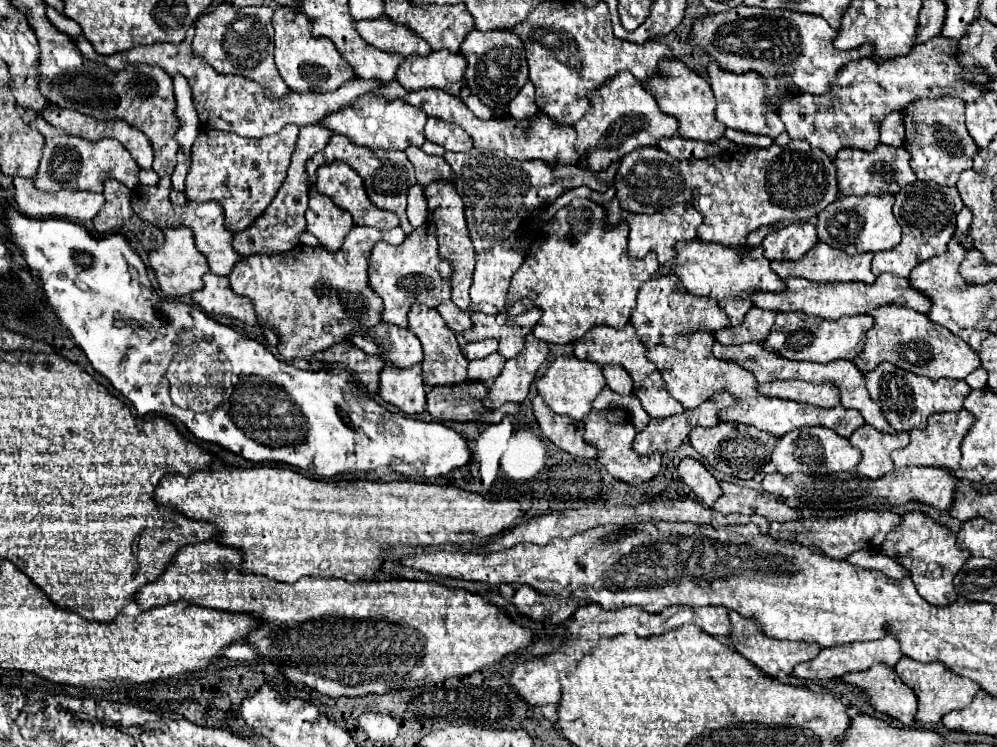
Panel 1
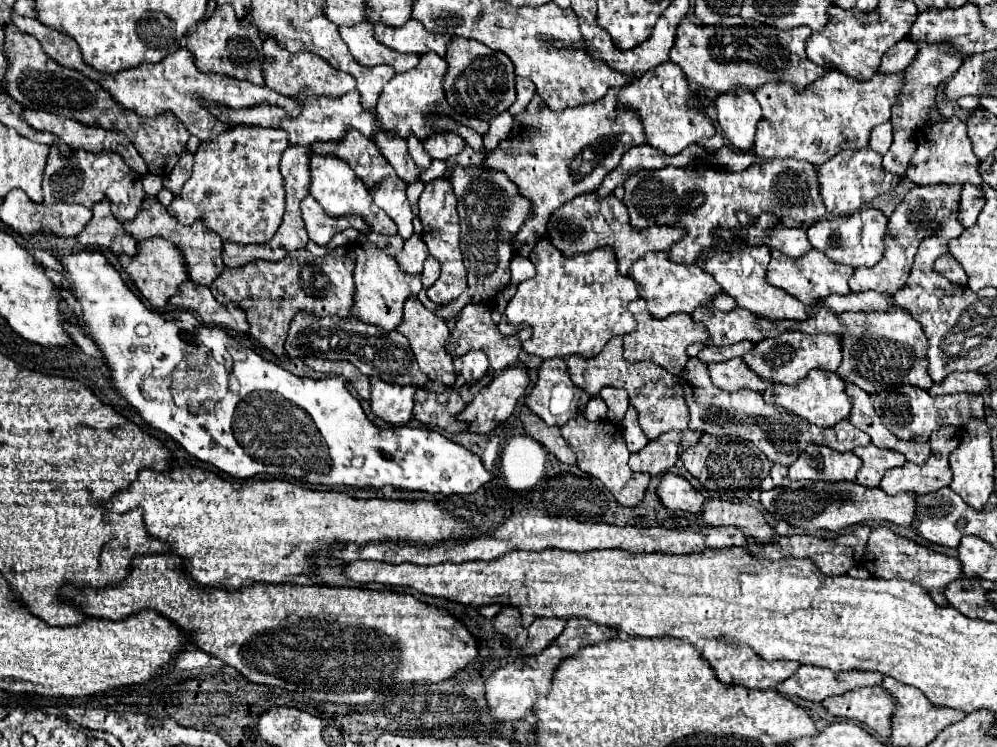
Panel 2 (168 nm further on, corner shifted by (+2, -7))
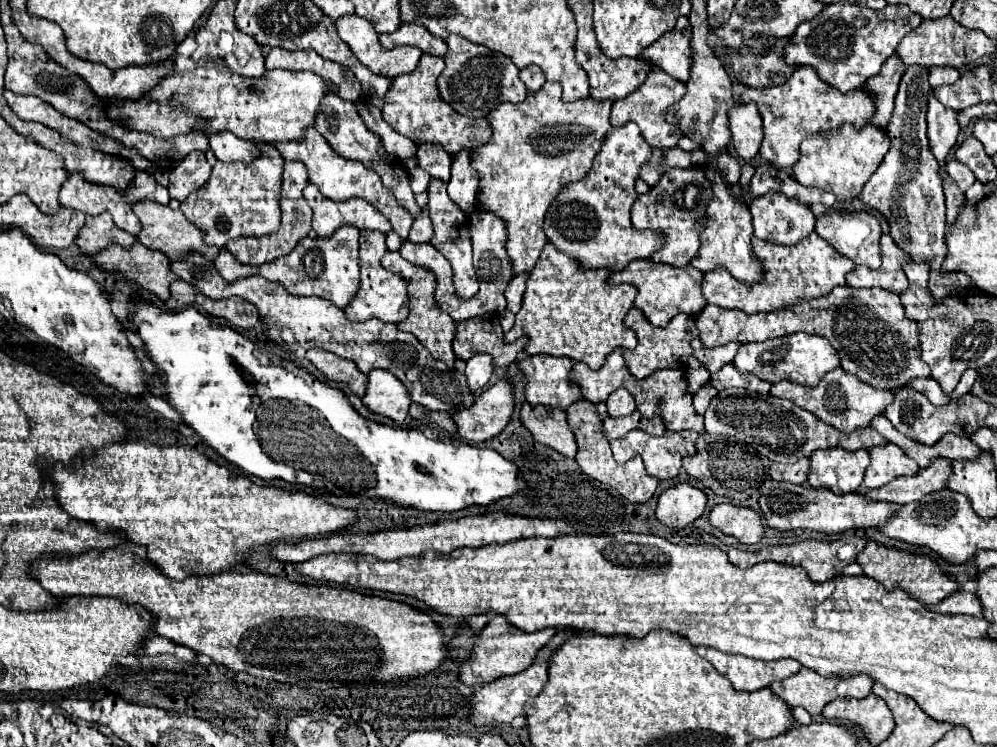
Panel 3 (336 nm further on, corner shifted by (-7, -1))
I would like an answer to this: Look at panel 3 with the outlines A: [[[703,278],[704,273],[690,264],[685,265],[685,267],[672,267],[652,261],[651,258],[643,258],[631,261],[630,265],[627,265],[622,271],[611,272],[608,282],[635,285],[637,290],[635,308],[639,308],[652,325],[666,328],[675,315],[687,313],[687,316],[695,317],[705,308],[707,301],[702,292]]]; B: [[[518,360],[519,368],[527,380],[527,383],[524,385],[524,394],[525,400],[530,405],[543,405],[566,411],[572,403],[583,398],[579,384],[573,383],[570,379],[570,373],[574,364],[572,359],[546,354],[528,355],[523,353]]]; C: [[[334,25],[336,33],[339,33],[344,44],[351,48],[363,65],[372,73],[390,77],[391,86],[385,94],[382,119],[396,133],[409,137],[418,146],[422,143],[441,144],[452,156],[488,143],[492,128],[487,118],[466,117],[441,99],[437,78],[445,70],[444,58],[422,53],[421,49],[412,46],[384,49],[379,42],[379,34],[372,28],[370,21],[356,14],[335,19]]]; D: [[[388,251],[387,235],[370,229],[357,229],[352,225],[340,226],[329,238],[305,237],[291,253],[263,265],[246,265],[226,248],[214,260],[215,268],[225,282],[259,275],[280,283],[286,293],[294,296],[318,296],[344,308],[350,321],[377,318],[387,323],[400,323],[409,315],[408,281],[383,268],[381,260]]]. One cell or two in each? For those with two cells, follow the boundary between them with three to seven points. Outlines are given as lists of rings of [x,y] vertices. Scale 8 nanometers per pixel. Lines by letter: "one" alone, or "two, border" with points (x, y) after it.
A: one
B: one
C: two, border (423, 53), (416, 67), (411, 72), (395, 76), (391, 80)
D: two, border (360, 230), (357, 241), (359, 285), (355, 296), (344, 308)

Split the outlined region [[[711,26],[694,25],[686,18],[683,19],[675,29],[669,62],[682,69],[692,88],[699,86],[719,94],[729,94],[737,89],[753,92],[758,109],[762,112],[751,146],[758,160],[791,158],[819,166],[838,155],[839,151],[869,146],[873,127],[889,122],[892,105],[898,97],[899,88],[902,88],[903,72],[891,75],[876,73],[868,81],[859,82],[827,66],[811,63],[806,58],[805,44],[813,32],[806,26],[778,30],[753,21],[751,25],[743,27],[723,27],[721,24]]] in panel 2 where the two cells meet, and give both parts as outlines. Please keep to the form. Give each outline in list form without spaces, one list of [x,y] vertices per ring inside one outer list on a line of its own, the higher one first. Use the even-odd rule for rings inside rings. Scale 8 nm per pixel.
[[[685,18],[675,29],[669,62],[682,69],[692,88],[699,86],[719,94],[729,94],[737,89],[753,92],[768,82],[788,81],[801,90],[830,70],[806,58],[806,40],[813,33],[806,26],[778,30],[753,21],[751,25],[743,27],[723,27],[721,24],[711,26],[694,25]]]
[[[830,69],[801,90],[797,90],[793,83],[788,81],[764,83],[753,91],[762,115],[758,121],[751,151],[758,160],[791,158],[819,166],[834,155],[838,155],[839,151],[869,146],[873,127],[889,122],[892,105],[898,97],[899,88],[902,88],[902,80],[903,72],[891,75],[876,73],[868,81],[859,82]]]

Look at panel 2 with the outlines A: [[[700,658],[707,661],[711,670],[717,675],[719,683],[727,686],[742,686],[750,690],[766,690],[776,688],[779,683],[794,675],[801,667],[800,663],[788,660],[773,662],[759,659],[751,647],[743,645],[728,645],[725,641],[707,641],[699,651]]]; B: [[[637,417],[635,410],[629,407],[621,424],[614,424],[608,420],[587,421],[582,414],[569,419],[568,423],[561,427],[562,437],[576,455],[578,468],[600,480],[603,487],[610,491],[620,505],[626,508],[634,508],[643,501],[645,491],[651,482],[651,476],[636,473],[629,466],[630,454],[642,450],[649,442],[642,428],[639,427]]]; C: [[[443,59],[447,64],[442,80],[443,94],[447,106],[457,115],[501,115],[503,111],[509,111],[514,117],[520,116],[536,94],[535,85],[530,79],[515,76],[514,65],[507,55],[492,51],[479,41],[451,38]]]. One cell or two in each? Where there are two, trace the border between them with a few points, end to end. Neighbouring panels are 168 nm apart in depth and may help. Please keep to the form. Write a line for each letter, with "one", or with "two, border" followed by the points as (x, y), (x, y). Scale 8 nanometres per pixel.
A: one
B: two, border (621, 424), (621, 436), (625, 446), (631, 452)
C: two, border (515, 76), (514, 89), (516, 97), (508, 108), (509, 110)

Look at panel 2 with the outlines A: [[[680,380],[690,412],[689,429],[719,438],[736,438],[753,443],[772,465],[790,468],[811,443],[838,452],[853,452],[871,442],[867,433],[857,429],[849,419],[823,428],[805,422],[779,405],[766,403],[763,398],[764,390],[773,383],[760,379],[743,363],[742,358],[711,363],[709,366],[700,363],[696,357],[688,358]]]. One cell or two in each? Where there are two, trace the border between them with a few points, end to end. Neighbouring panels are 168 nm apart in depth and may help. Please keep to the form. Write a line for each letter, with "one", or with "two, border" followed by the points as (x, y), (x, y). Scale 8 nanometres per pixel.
A: two, border (708, 366), (708, 374), (716, 386), (727, 391), (749, 388), (762, 393)

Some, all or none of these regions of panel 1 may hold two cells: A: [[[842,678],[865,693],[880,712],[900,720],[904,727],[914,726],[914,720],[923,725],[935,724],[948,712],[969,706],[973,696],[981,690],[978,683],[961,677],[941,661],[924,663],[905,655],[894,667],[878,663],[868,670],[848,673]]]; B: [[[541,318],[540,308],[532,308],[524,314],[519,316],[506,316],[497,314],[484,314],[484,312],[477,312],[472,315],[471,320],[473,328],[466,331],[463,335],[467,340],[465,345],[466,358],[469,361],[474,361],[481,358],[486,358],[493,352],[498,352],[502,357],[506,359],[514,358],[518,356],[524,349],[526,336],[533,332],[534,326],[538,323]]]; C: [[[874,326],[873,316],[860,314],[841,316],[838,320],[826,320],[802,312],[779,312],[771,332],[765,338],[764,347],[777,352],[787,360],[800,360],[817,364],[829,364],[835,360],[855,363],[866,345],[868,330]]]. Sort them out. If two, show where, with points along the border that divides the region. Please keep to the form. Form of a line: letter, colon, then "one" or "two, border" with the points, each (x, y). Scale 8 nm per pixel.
A: two, border (893, 667), (896, 674), (915, 691), (917, 700), (915, 719)
B: two, border (468, 342), (483, 338), (494, 338), (498, 342), (497, 351)
C: one

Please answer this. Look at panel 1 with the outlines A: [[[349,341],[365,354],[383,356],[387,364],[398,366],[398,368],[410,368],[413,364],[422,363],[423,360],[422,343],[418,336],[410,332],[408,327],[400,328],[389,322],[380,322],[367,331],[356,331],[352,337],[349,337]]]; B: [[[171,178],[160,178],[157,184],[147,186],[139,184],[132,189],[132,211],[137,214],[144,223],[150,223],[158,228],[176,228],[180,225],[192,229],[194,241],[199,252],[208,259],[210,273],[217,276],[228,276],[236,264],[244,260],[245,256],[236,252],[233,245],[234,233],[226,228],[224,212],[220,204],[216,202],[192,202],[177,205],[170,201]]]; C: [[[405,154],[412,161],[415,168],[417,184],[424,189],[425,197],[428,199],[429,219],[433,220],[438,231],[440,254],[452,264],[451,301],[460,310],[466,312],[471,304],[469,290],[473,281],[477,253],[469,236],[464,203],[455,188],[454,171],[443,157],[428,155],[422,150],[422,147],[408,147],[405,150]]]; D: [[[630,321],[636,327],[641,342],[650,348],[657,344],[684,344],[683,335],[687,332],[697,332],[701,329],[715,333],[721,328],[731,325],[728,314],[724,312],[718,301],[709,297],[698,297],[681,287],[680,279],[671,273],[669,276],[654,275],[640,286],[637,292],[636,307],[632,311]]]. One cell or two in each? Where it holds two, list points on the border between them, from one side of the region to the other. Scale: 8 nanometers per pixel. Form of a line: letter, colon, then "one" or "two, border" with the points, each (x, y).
A: one
B: one
C: two, border (454, 185), (438, 180), (433, 181), (424, 189)
D: one

